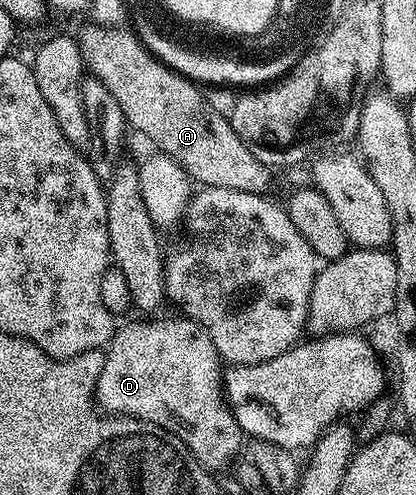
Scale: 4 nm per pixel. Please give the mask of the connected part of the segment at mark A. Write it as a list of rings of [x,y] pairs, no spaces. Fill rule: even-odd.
[[[91,26],[84,28],[78,35],[80,53],[87,71],[105,84],[106,89],[114,94],[121,106],[122,114],[129,125],[132,124],[152,144],[157,144],[165,156],[174,158],[178,166],[187,174],[188,179],[205,188],[225,188],[243,192],[267,193],[268,183],[274,175],[273,169],[264,164],[234,134],[231,119],[216,108],[208,105],[208,100],[199,92],[197,85],[188,77],[172,71],[168,65],[156,59],[144,48],[136,32],[127,32],[124,26]]]

